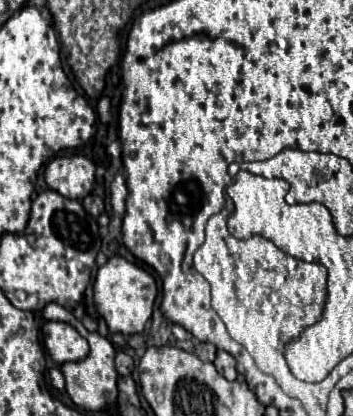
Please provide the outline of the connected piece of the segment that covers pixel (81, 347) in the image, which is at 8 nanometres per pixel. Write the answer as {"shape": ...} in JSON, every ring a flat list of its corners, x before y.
{"shape":[[46,322,42,336,50,358,58,364,78,362,88,354,88,342,66,322]]}

